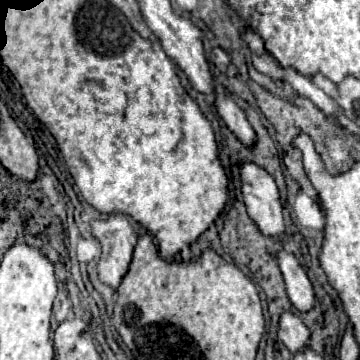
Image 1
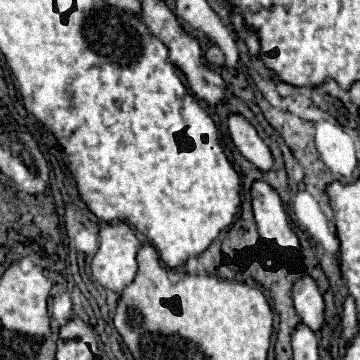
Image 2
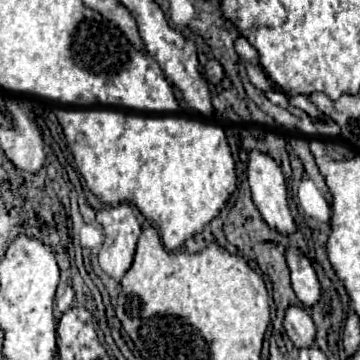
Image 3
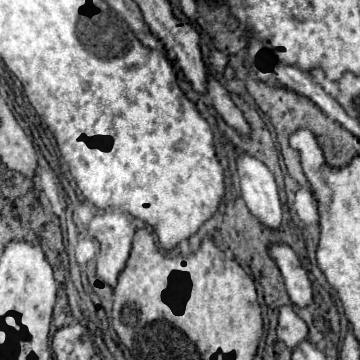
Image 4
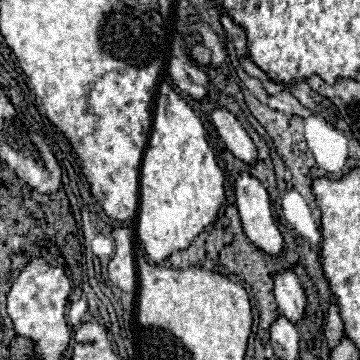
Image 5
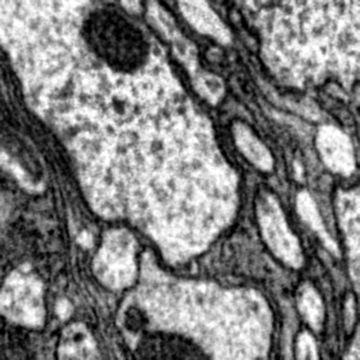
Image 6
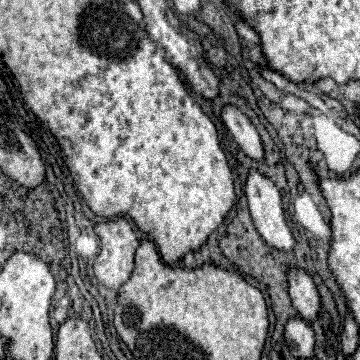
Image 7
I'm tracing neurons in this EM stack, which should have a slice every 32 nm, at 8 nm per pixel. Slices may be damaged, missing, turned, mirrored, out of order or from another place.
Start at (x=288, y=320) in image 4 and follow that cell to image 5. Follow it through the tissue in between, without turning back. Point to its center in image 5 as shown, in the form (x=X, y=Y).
(x=284, y=337)

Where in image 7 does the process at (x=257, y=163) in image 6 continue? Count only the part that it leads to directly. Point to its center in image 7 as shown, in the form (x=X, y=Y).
(x=247, y=137)

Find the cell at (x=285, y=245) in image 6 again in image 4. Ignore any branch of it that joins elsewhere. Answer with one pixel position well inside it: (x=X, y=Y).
(x=261, y=196)

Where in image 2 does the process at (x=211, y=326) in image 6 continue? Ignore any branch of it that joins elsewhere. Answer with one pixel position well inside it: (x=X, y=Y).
(x=203, y=340)

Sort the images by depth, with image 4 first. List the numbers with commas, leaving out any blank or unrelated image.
4, 1, 3, 7, 5, 2, 6

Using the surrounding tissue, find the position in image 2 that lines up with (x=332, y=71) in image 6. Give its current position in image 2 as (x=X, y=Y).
(x=332, y=71)

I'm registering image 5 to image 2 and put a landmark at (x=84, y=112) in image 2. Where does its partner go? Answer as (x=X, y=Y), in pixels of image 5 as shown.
(x=98, y=115)

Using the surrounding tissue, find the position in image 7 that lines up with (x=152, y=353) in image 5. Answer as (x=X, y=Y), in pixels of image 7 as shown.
(x=168, y=356)

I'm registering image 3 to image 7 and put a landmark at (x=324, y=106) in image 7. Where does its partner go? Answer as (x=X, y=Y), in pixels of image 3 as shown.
(x=319, y=123)

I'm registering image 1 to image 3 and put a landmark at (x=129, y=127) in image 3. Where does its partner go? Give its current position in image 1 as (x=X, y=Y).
(x=124, y=144)

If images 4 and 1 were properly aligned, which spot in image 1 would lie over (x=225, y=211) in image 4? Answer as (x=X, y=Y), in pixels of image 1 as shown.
(x=225, y=217)

